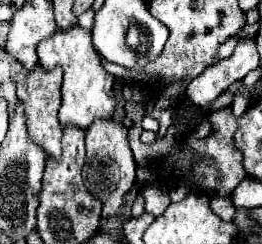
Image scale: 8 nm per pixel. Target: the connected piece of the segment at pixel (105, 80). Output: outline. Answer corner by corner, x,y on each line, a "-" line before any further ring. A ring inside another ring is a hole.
73,26
71,30
65,32
55,32
51,38
39,44
37,54
39,54
39,64
45,70
53,70
53,68
63,70
63,86
61,86
63,102
59,108
61,128
75,126
87,130
97,118
107,118
107,120
113,118
117,106
113,94
115,78
103,70
99,54
93,50
91,44
91,32
83,30
81,26

